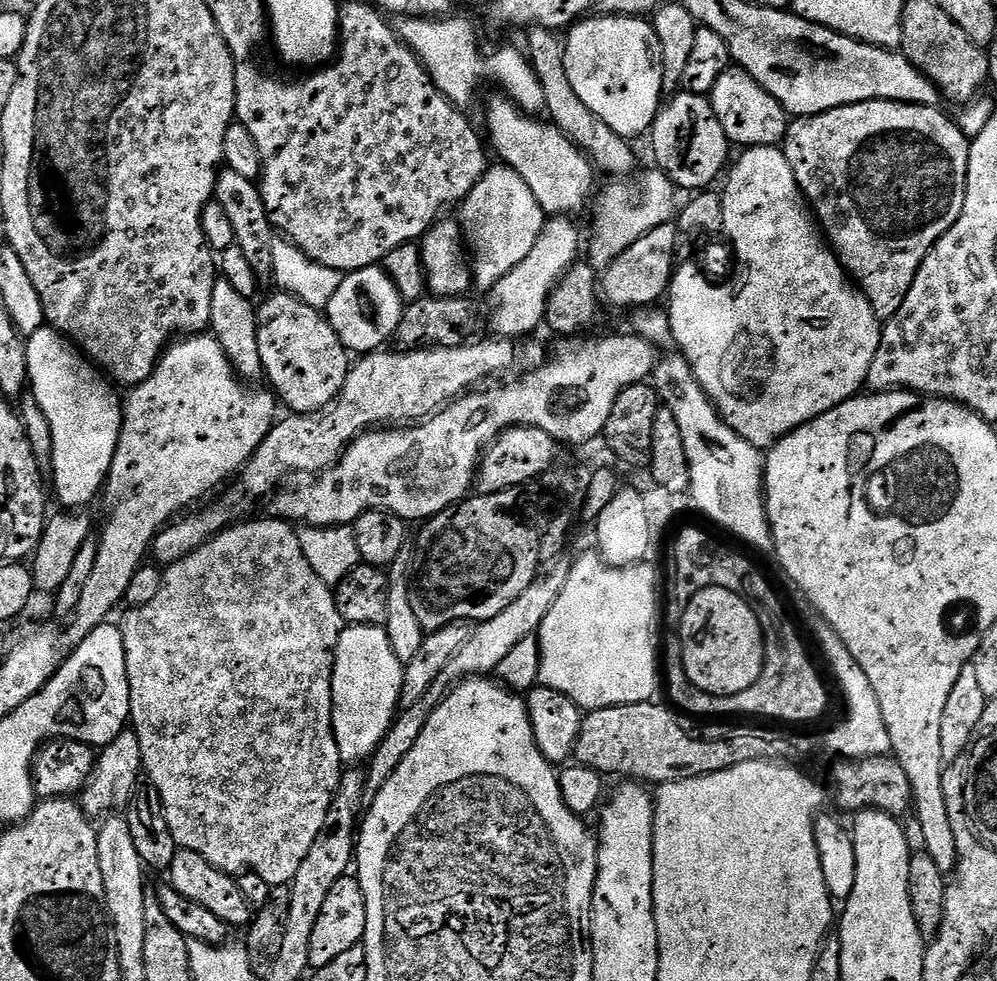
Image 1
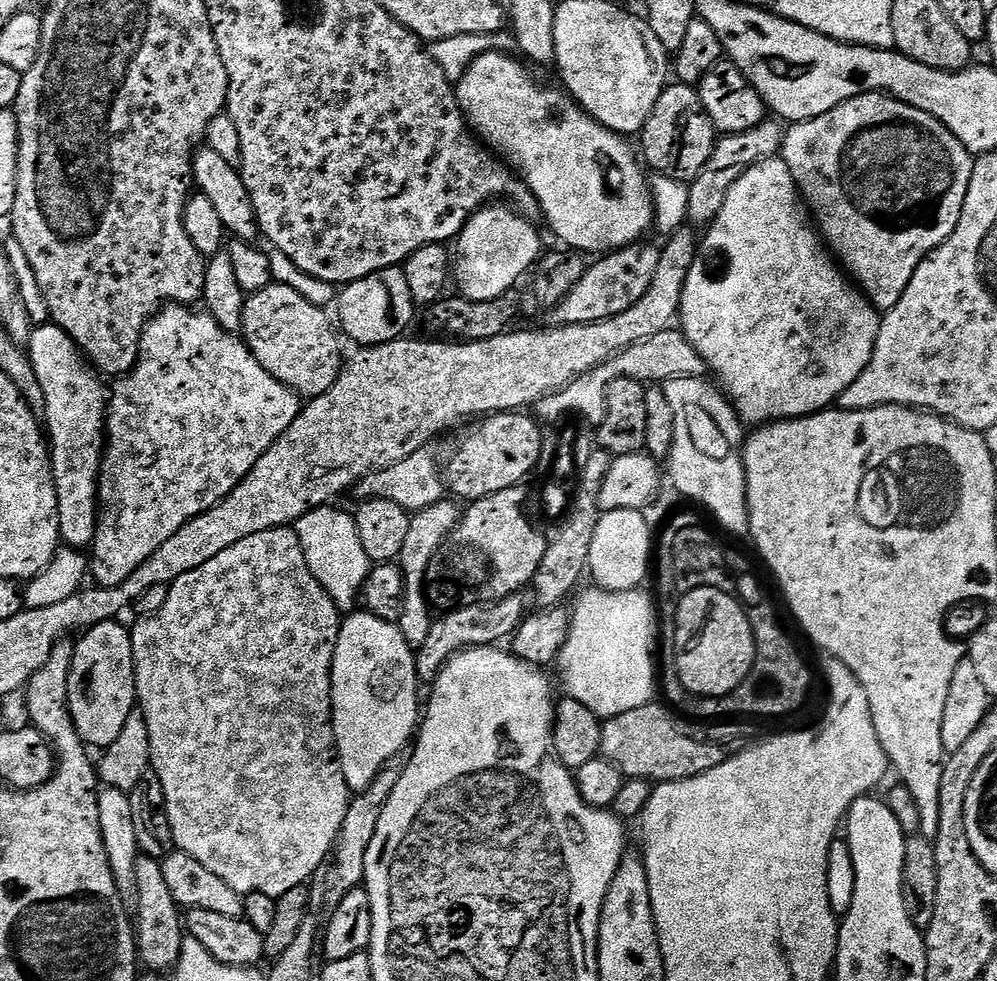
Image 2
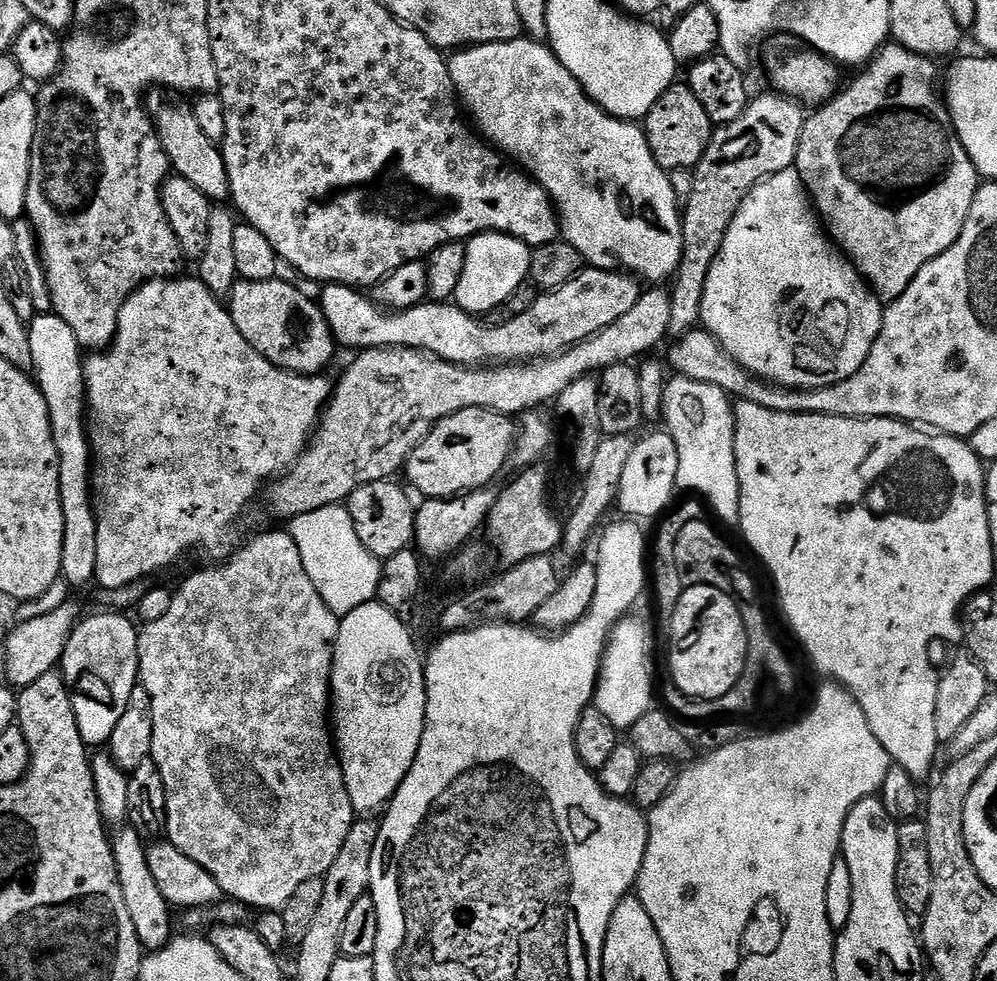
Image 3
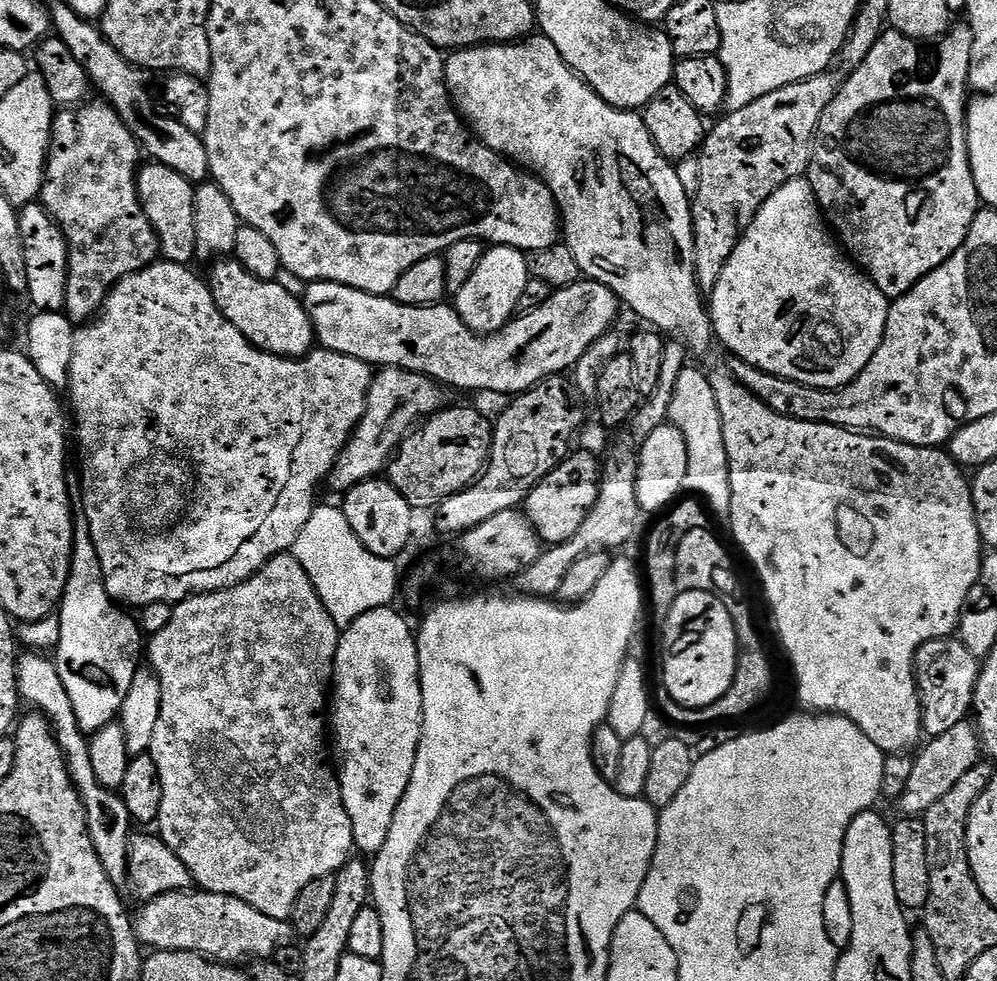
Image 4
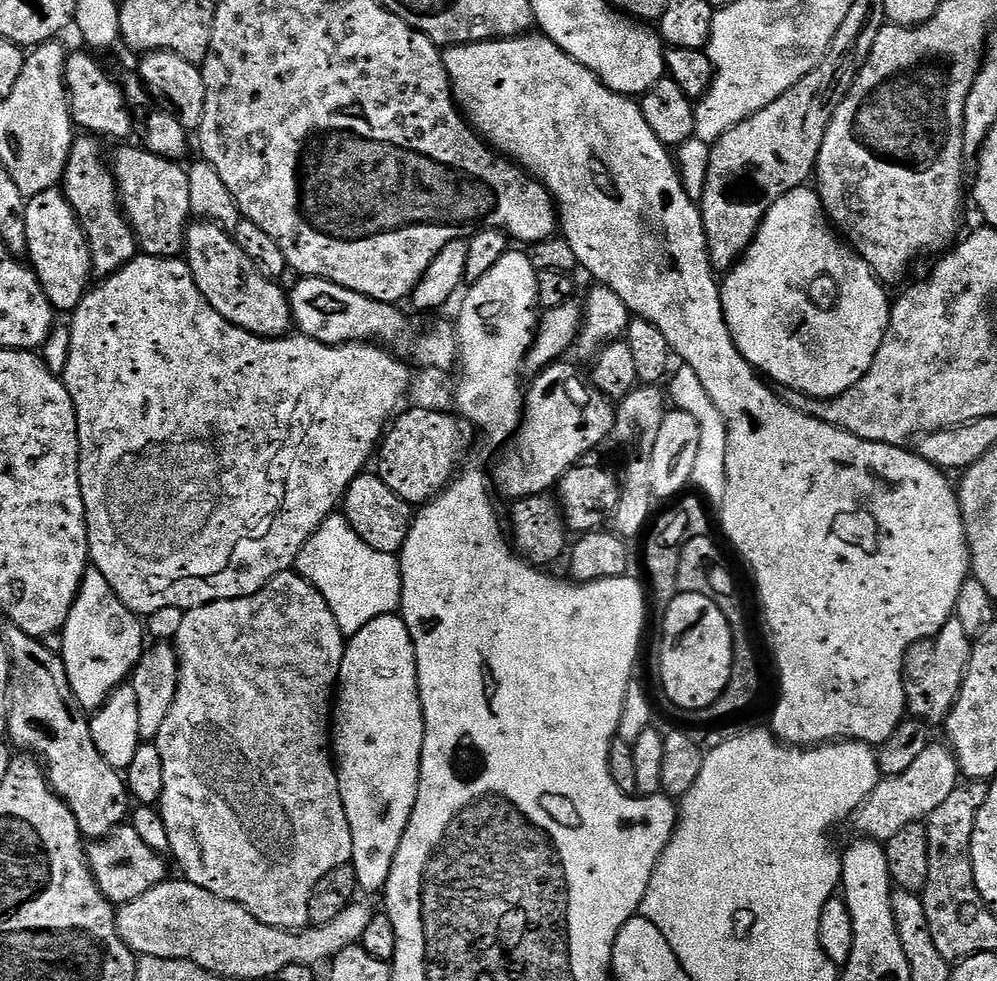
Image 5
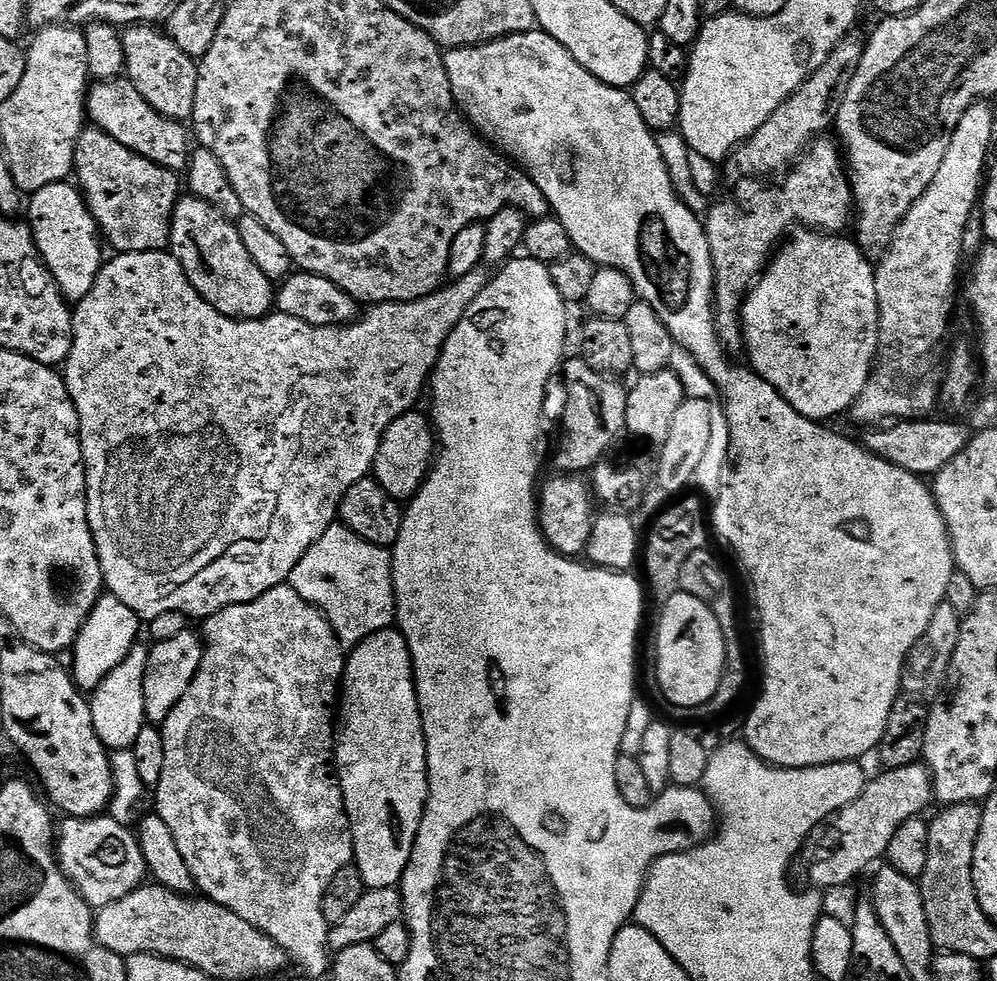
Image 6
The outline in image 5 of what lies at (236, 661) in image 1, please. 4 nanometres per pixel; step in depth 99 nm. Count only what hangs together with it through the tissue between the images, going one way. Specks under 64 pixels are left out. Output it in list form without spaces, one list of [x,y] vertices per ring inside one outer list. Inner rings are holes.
[[[289,570],[282,574],[278,574],[266,586],[262,586],[262,590],[258,590],[258,594],[250,594],[246,598],[219,600],[218,602],[210,602],[206,606],[187,609],[182,618],[182,626],[179,627],[178,634],[174,641],[176,657],[180,663],[178,694],[174,694],[174,706],[170,706],[170,714],[166,718],[166,722],[162,722],[162,730],[158,730],[158,734],[154,741],[158,754],[162,754],[164,785],[162,786],[162,798],[158,805],[158,811],[162,818],[162,822],[166,822],[168,852],[170,856],[173,856],[173,858],[180,863],[180,868],[184,871],[181,872],[183,879],[194,882],[194,886],[202,886],[202,890],[210,890],[210,894],[218,894],[218,898],[229,900],[230,902],[238,902],[238,906],[250,910],[250,914],[254,914],[254,918],[258,918],[258,922],[266,922],[266,926],[274,926],[275,928],[286,930],[287,932],[299,932],[309,927],[310,894],[314,894],[314,886],[318,886],[318,881],[322,879],[325,874],[330,874],[330,870],[338,870],[338,866],[352,863],[354,838],[350,838],[350,822],[346,822],[346,806],[342,806],[342,790],[338,782],[338,774],[336,773],[334,753],[330,747],[330,729],[332,727],[332,717],[334,715],[334,697],[340,683],[340,671],[342,670],[345,643],[346,637],[342,634],[342,630],[338,630],[338,622],[334,622],[334,614],[330,614],[330,606],[326,606],[326,598],[322,598],[322,594],[318,594],[316,587],[311,584],[305,576],[301,576],[300,573],[295,570]]]

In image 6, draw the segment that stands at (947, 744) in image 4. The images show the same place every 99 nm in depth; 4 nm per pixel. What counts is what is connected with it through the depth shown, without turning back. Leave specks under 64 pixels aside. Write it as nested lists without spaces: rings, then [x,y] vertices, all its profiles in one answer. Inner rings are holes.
[[[923,763],[890,768],[881,773],[865,783],[862,794],[858,794],[850,806],[831,817],[824,836],[828,844],[813,846],[808,876],[817,884],[813,884],[817,889],[840,888],[858,879],[875,860],[883,861],[888,855],[890,838],[894,838],[902,822],[910,822],[910,818],[924,814],[928,803],[933,803],[932,774]]]

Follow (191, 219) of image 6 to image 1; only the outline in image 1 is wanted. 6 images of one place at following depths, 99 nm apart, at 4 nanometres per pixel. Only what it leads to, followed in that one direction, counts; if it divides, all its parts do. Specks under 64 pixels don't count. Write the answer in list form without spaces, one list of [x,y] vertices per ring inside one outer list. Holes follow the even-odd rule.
[[[273,291],[273,296],[258,308],[260,325],[258,326],[258,350],[262,353],[262,366],[271,391],[278,397],[279,403],[288,407],[292,414],[311,414],[321,412],[328,404],[338,398],[342,386],[348,377],[350,353],[342,346],[334,326],[330,326],[327,315],[314,306],[306,306],[298,297],[289,292]]]

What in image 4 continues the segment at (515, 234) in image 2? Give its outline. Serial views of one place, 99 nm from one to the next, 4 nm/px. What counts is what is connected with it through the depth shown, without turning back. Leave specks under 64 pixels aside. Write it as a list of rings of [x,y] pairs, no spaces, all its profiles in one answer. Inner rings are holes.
[[[493,245],[485,251],[473,277],[462,286],[462,290],[455,293],[455,310],[469,329],[491,335],[505,328],[513,319],[529,283],[527,255],[516,248]]]

